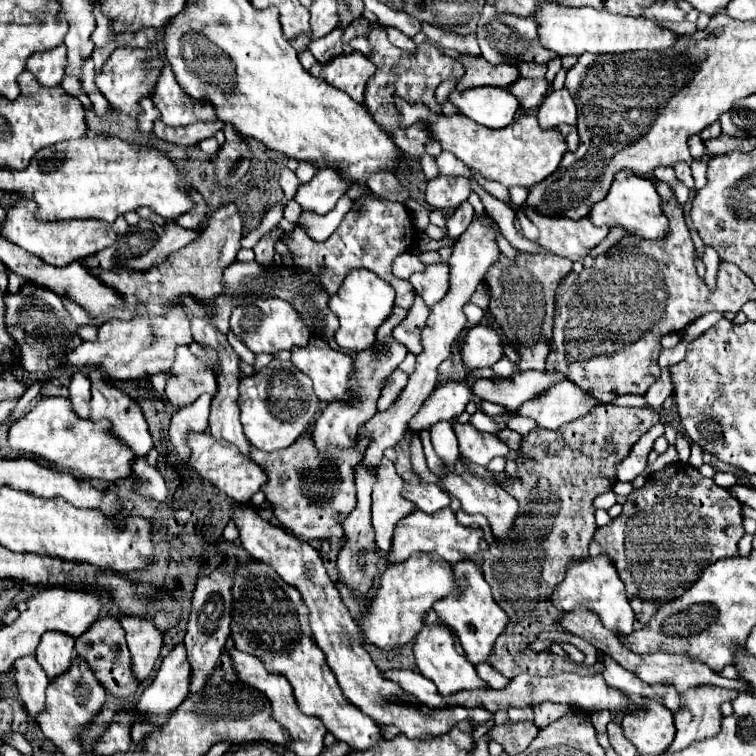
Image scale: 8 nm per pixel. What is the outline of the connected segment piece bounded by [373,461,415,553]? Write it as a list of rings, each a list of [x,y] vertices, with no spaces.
[[[381,461],[375,473],[377,483],[373,487],[373,529],[377,547],[387,553],[391,551],[395,525],[399,519],[411,515],[415,505],[403,499],[403,479],[397,475],[395,465],[385,465],[385,461]]]

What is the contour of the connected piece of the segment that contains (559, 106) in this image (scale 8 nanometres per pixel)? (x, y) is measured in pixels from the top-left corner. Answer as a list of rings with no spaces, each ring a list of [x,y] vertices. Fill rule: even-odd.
[[[561,89],[561,91],[549,93],[545,97],[545,101],[541,103],[537,117],[539,117],[539,125],[543,129],[551,129],[561,123],[575,125],[577,109],[575,109],[575,103],[573,103],[573,97],[569,95],[569,91]]]

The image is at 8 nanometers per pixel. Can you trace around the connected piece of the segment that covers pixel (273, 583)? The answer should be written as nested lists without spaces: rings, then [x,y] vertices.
[[[253,561],[235,573],[231,621],[235,649],[255,655],[267,667],[267,671],[287,677],[299,709],[305,715],[319,717],[337,741],[345,741],[355,751],[375,749],[377,743],[385,739],[381,731],[383,727],[343,697],[333,671],[325,663],[323,651],[311,639],[307,615],[309,611],[303,599],[299,599],[299,591],[283,583],[273,569],[269,575],[267,565]]]

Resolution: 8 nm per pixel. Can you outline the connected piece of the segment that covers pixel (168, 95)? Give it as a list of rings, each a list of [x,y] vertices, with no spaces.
[[[163,67],[155,91],[153,103],[161,111],[161,121],[169,127],[191,125],[195,121],[211,121],[213,111],[211,105],[191,99],[175,81],[171,67]]]

